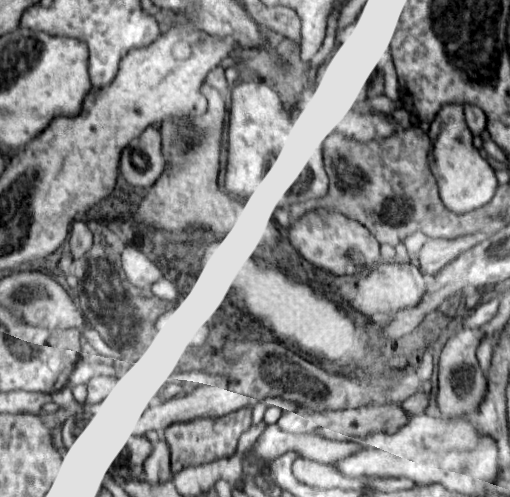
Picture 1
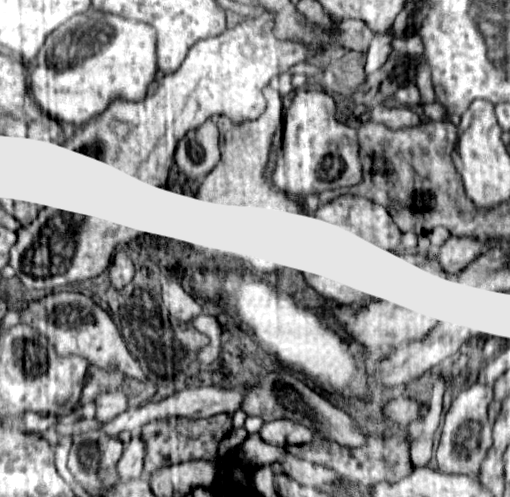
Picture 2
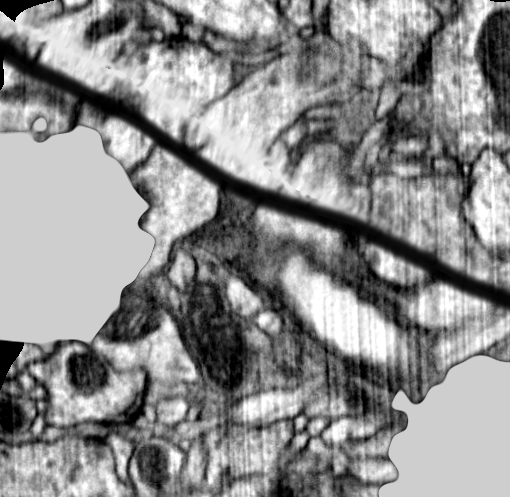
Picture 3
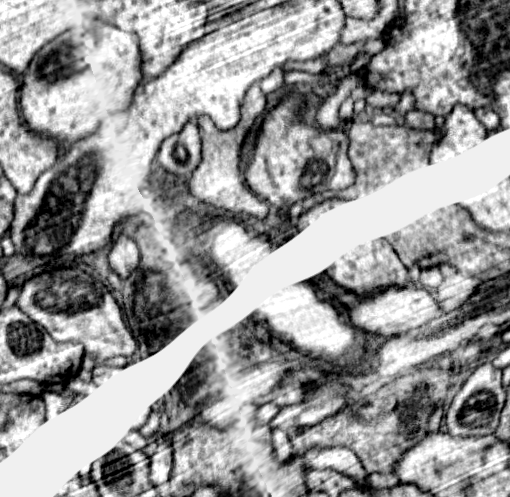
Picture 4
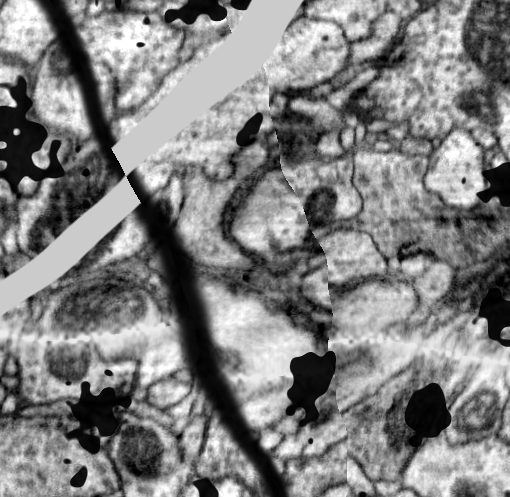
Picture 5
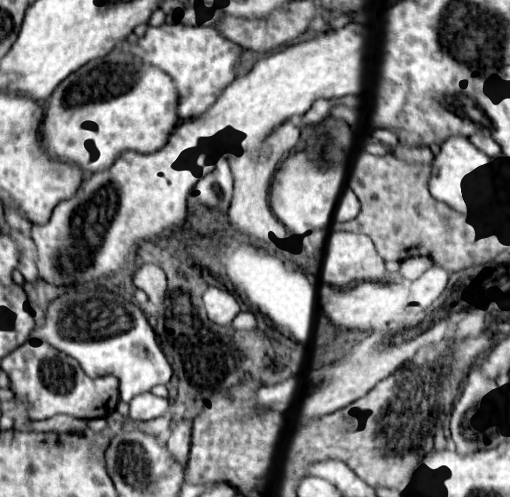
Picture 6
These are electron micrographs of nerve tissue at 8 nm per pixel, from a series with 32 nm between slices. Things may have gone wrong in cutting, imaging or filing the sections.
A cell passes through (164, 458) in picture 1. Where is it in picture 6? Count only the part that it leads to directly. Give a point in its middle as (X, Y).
(180, 441)

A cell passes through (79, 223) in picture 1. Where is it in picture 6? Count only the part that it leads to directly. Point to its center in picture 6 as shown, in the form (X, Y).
(151, 279)

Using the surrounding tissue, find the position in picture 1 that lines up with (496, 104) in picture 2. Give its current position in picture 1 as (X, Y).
(464, 109)

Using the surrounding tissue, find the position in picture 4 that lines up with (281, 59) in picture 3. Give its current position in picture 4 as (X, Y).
(255, 13)

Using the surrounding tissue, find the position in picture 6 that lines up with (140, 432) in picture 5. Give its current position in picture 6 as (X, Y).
(129, 444)

